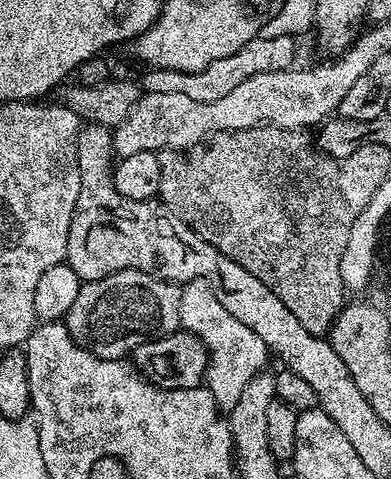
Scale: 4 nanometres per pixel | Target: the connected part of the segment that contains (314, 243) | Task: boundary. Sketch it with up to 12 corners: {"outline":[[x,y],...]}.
{"outline":[[302,128],[158,153],[158,199],[305,330],[353,213]]}

